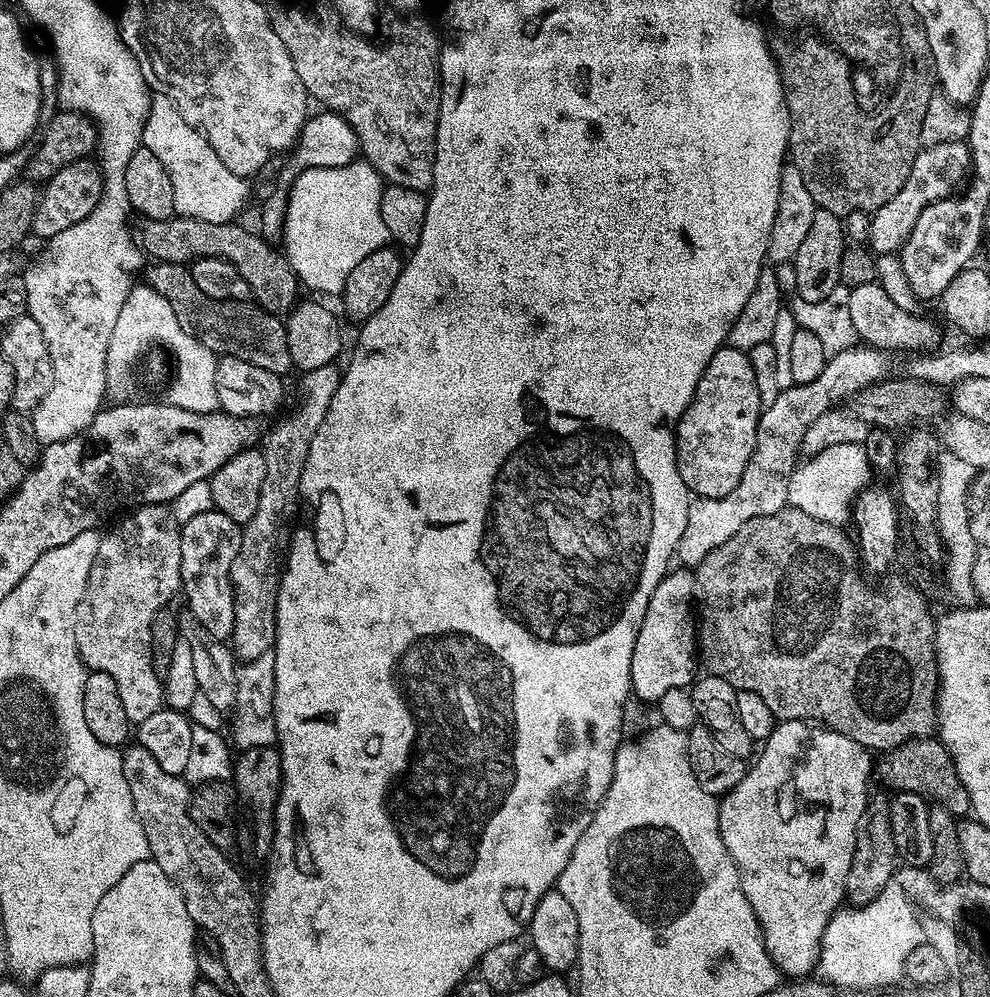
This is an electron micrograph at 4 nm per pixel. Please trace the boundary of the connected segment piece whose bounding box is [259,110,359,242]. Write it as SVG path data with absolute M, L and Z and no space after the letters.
M327 110L311 115L305 121L300 136L293 145L286 162L279 168L276 174L276 188L265 198L260 208L260 232L270 242L277 241L283 235L285 216L290 207L292 191L296 180L308 168L344 168L355 160L359 151L359 144L353 128L345 122L341 113Z

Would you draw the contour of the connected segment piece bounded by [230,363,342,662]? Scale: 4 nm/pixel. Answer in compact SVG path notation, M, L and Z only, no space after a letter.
M335 363L324 365L316 370L310 370L303 373L299 378L300 380L300 392L304 395L304 405L297 410L293 416L288 416L285 420L280 420L272 428L272 433L268 436L268 441L262 444L262 451L266 458L266 478L262 482L262 494L258 498L258 510L254 510L254 518L250 518L248 524L243 525L240 533L240 545L238 546L238 554L234 554L234 562L230 566L230 582L232 583L232 594L234 596L234 628L230 637L230 647L237 659L240 662L247 662L254 658L259 658L261 654L273 651L276 642L276 599L278 598L278 590L280 589L280 573L282 571L282 565L286 559L286 553L290 543L290 533L293 531L292 519L296 516L296 504L298 508L298 501L300 500L300 479L302 478L302 470L306 466L306 454L310 450L310 442L314 438L314 434L318 434L318 426L322 426L322 418L326 418L326 410L330 406L330 402L334 398L334 394L338 390L340 385L340 377L342 375L341 369Z

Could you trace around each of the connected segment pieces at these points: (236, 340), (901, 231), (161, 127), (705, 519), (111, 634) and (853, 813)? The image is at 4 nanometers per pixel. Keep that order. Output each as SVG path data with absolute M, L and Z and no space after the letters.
M156 262L151 266L152 269L147 269L147 287L170 302L179 326L194 339L200 339L220 356L242 358L242 362L254 362L254 366L262 366L262 370L284 374L284 371L293 367L285 321L281 317L273 316L256 302L219 300L210 298L210 294L202 294L202 290L198 290L194 283L191 267L170 262Z
M955 140L921 147L914 158L914 166L910 166L910 178L906 178L902 190L898 190L898 194L894 194L894 198L890 198L886 206L871 213L868 238L871 249L878 254L899 253L906 238L910 238L910 230L914 230L914 222L918 222L922 210L926 210L926 206L934 202L949 199L965 183L964 171L967 168L969 171L970 153L965 141Z
M157 91L152 96L152 105L146 118L144 127L143 147L148 148L161 160L162 166L170 174L170 186L174 186L174 206L177 216L189 216L206 222L222 222L227 224L235 221L236 216L244 208L244 199L248 196L248 188L245 177L235 176L230 169L214 154L210 142L206 139L199 127L187 124L182 118L180 111L176 109L176 103L164 92Z
M855 346L829 359L828 365L814 378L814 382L792 384L785 392L780 392L772 401L767 401L761 411L758 422L758 434L754 442L754 454L750 454L750 462L746 462L746 470L738 478L738 486L730 490L722 498L689 499L686 514L686 530L678 542L674 553L681 565L695 566L710 554L722 542L734 538L738 530L750 518L758 518L766 514L774 514L788 504L788 487L792 471L798 467L801 459L801 446L806 430L822 414L843 405L856 392L869 388L885 375L885 358L879 351L869 346Z
M141 504L135 510L129 511L123 517L120 528L124 532L104 532L100 538L98 546L98 554L94 558L94 566L90 566L90 578L86 582L86 590L82 594L82 598L76 607L76 617L74 618L74 634L76 635L76 645L78 646L78 654L84 667L102 674L110 674L110 678L114 678L114 682L118 682L118 695L122 698L122 706L126 706L126 714L129 721L133 725L139 726L146 718L150 718L150 714L158 711L158 692L152 688L148 688L150 683L159 685L162 677L154 670L152 665L152 647L150 646L150 626L154 622L154 614L158 614L158 610L169 607L173 602L172 595L181 591L180 587L180 571L182 570L182 538L180 537L179 522L176 521L176 515L172 512L168 504Z
M786 720L777 723L776 728L770 734L770 738L763 741L761 748L764 749L761 750L760 757L758 757L758 752L755 759L751 761L753 764L750 764L750 767L745 771L742 782L738 782L738 786L734 786L734 790L730 790L719 801L720 837L722 842L726 842L726 850L730 850L730 854L738 866L742 890L746 894L746 902L750 902L750 906L760 923L760 929L764 931L766 950L770 954L770 958L776 963L776 967L788 978L807 977L811 973L808 971L812 967L814 969L817 967L820 959L820 946L824 942L824 932L828 929L832 915L845 903L844 883L850 871L850 862L853 861L854 857L855 831L858 830L859 818L870 803L868 775L871 777L874 772L873 753L869 749L863 748L858 742L854 742L854 738L846 738L831 730L816 730L816 733L808 740L808 728L809 725L803 720Z

